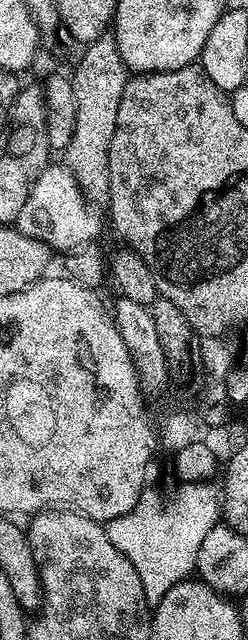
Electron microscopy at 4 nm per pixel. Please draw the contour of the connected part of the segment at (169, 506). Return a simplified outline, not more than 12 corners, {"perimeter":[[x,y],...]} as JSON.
{"perimeter":[[215,482],[148,485],[106,524],[155,605],[221,519]]}

